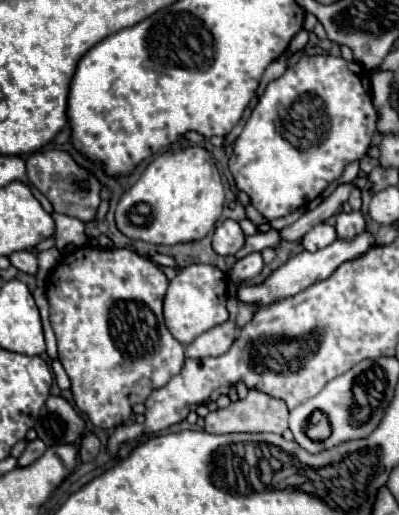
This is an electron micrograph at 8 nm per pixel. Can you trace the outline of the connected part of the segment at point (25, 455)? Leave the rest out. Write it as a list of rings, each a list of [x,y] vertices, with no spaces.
[[[36,438],[36,440],[28,442],[26,450],[24,450],[24,452],[22,452],[22,456],[18,458],[20,466],[28,466],[28,464],[30,464],[30,462],[34,462],[38,456],[42,456],[42,454],[44,454],[44,450],[46,450],[46,444],[44,444],[40,438]]]

